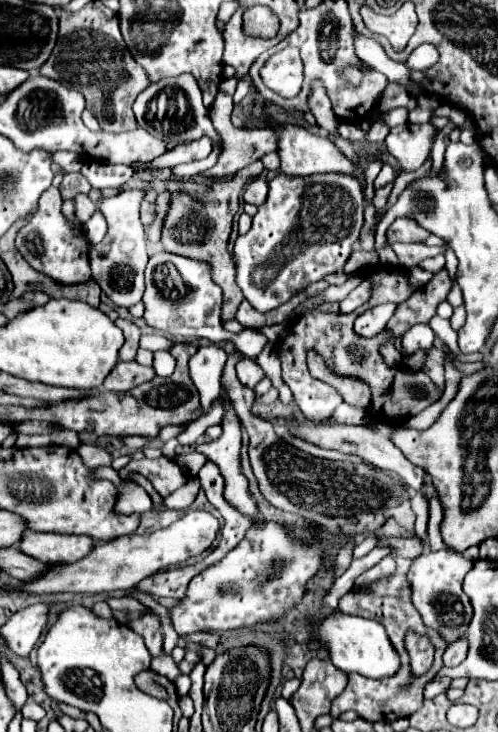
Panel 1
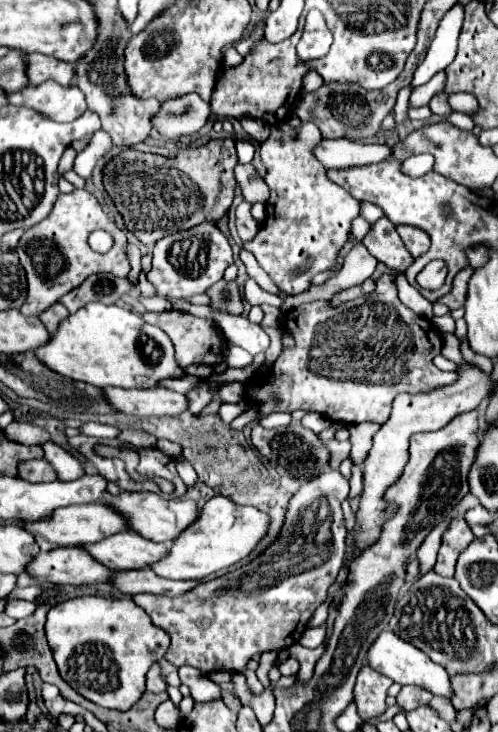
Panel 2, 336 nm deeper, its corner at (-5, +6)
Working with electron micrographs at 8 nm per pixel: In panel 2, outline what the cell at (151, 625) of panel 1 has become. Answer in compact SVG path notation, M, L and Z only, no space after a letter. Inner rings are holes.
M152 664L148 674L146 674L146 690L148 692L164 692L166 690L166 682L160 674L160 664Z

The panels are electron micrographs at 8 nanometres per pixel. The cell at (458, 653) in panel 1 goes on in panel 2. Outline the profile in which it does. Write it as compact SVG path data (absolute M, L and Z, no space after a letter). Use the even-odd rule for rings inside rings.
M402 686L400 694L398 694L398 706L404 708L404 712L414 710L422 704L428 704L432 700L430 692L424 692L424 688L416 688L416 686Z

